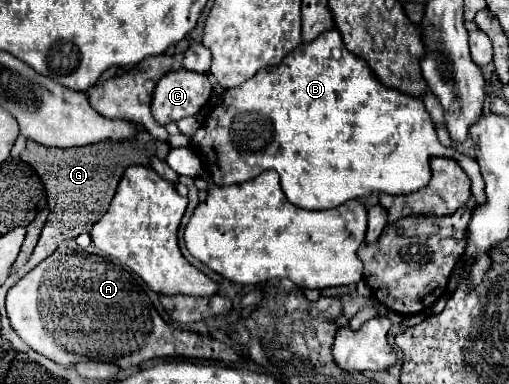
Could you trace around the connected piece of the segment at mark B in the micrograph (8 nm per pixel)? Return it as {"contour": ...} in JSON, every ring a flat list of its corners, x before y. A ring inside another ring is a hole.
{"contour":[[338,29,322,33,312,43,302,43,298,49,288,53,288,57,284,57,280,67,260,71,248,83,228,89,222,105,210,111,206,123,192,139,186,135,174,135,168,139,168,143,172,147,190,145,198,149,216,187,244,183,262,171,274,169,280,175,280,185,286,199,302,209,332,209,348,199,360,199,370,193,414,193,426,187,430,181,430,157,454,157,472,181,476,207,486,205,484,179,478,163,454,148,442,147,436,139,432,119,422,99,380,85,380,81,370,73,368,63,346,51],[334,47,342,49,340,61,332,57]]}

